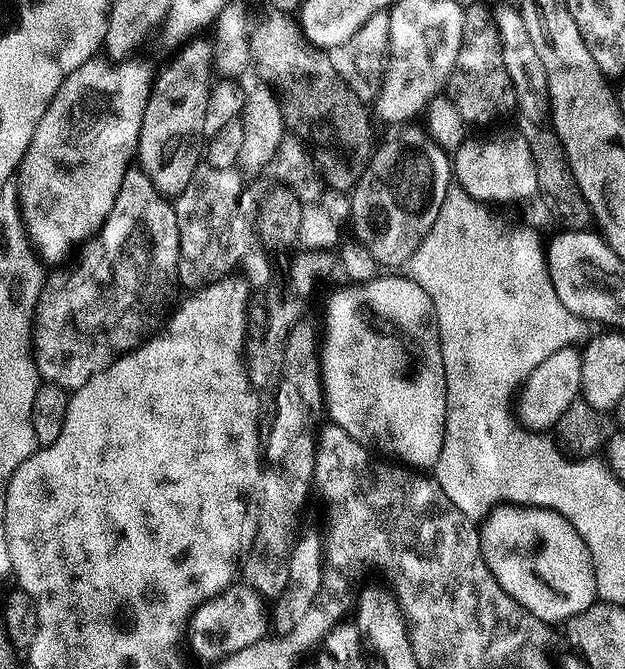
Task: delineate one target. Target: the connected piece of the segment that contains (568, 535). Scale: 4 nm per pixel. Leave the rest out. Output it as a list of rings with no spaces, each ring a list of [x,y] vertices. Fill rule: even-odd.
[[[504,502],[492,509],[479,525],[480,545],[486,558],[486,566],[498,578],[506,594],[510,594],[518,603],[530,610],[540,620],[567,622],[590,605],[596,603],[596,566],[592,551],[578,534],[568,517],[555,508],[529,506],[521,502]]]

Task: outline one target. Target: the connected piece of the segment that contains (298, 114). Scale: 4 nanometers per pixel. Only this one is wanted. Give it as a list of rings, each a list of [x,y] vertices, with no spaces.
[[[265,6],[261,10],[260,21],[257,24],[255,21],[251,25],[248,34],[251,67],[254,72],[256,68],[257,74],[260,75],[259,79],[276,93],[280,101],[280,109],[284,112],[285,125],[295,133],[301,134],[311,144],[315,159],[322,165],[322,178],[327,187],[351,190],[355,188],[356,181],[364,173],[364,168],[374,151],[372,124],[368,121],[367,110],[364,109],[367,108],[365,101],[358,99],[354,90],[350,90],[350,86],[346,86],[346,82],[338,74],[338,70],[334,70],[334,66],[330,66],[327,51],[315,48],[303,38],[292,40],[291,34],[288,33],[288,20],[290,20],[289,13],[277,8]]]

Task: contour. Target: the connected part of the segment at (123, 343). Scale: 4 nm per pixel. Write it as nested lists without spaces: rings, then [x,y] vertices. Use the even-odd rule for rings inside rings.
[[[139,167],[129,168],[111,214],[100,231],[79,249],[79,255],[80,261],[73,268],[61,267],[56,270],[61,272],[45,279],[32,330],[32,356],[41,381],[69,390],[86,386],[94,374],[151,340],[161,331],[166,314],[173,311],[180,278],[180,234],[173,201],[163,196]]]

